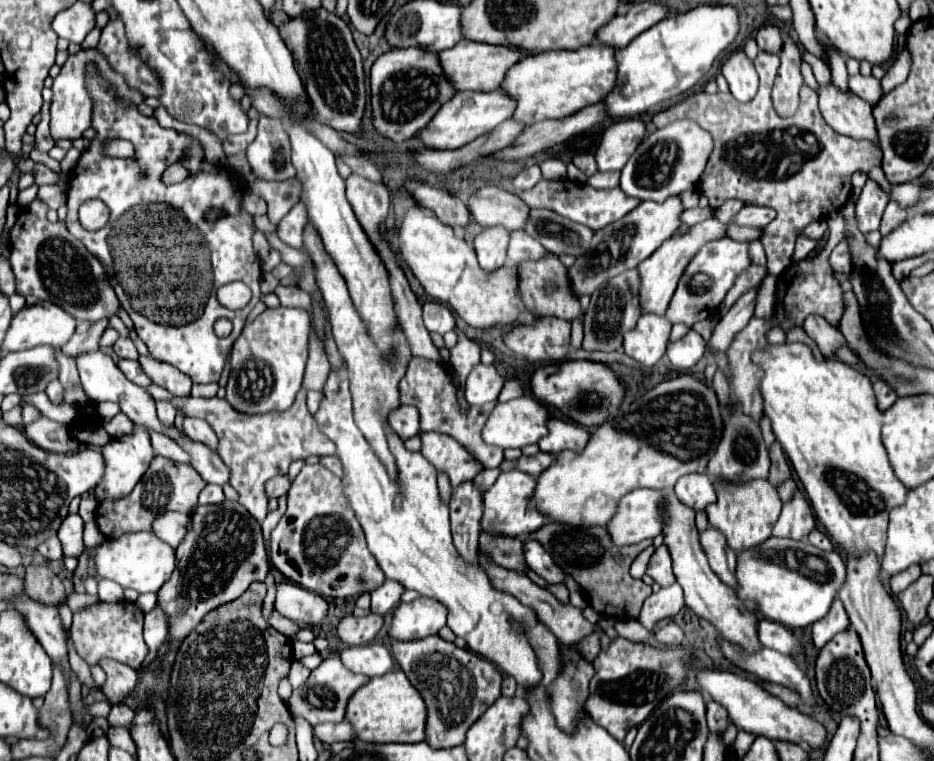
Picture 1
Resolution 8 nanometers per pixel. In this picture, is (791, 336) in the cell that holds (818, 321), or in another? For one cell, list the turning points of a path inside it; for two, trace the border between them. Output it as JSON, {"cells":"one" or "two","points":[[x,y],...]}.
{"cells":"two","points":[[801,326],[804,332],[816,342],[820,352],[825,357]]}

